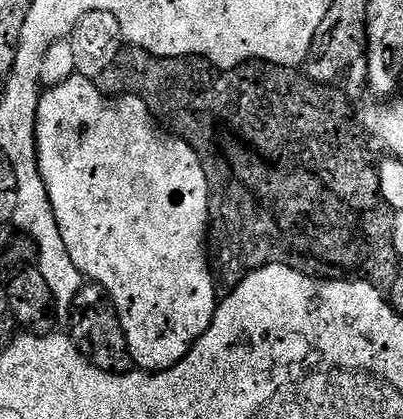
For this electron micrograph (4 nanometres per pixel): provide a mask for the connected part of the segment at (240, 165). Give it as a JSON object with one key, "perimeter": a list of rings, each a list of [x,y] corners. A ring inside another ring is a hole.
{"perimeter":[[[202,52],[160,53],[157,58],[135,58],[123,64],[129,74],[135,74],[133,78],[141,80],[141,86],[145,84],[141,90],[101,94],[103,86],[89,74],[68,75],[71,76],[68,80],[52,88],[50,85],[42,93],[36,138],[39,169],[69,256],[88,281],[100,284],[107,291],[125,330],[132,361],[142,371],[163,371],[183,360],[208,329],[219,308],[223,308],[255,272],[267,272],[267,268],[287,268],[287,272],[295,272],[295,276],[303,276],[303,280],[311,280],[311,284],[364,284],[383,298],[383,228],[367,224],[367,220],[375,220],[375,216],[363,212],[367,204],[331,204],[331,184],[323,180],[323,172],[311,168],[311,164],[303,164],[303,160],[295,160],[295,156],[283,156],[283,148],[275,148],[275,144],[279,144],[277,116],[285,114],[285,82],[293,82],[295,76],[291,76],[291,70],[297,70],[295,64],[250,57],[249,62],[240,60],[238,64],[222,65]]]}

